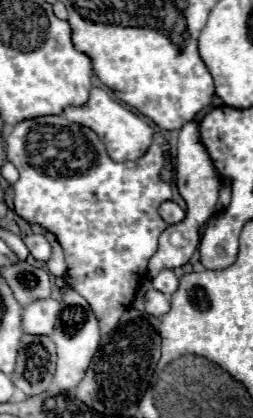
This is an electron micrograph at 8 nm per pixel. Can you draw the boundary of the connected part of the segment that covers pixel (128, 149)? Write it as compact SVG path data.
M92 87L90 89L90 99L82 107L68 107L64 109L64 117L72 123L90 127L92 131L98 133L98 137L106 143L108 153L114 161L128 161L128 159L138 159L146 153L146 149L152 143L154 129L142 115L132 113L128 107L122 103L114 101L104 89Z

